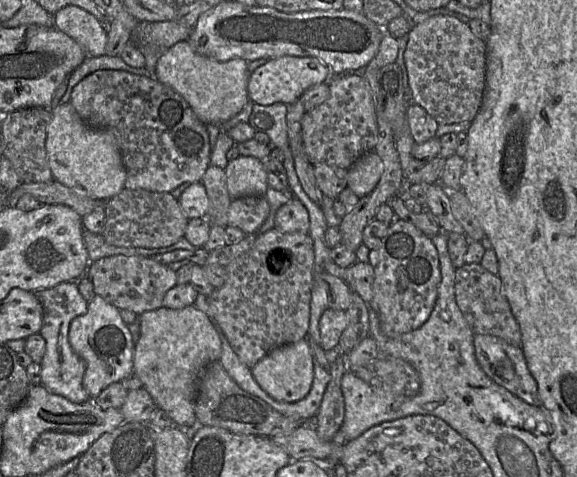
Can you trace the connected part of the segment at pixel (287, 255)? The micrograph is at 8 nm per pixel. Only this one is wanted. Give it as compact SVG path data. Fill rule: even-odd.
M273 228L258 235L247 252L225 267L225 283L215 288L208 299L233 351L250 369L271 350L308 338L314 264L314 245L309 233L284 233Z

